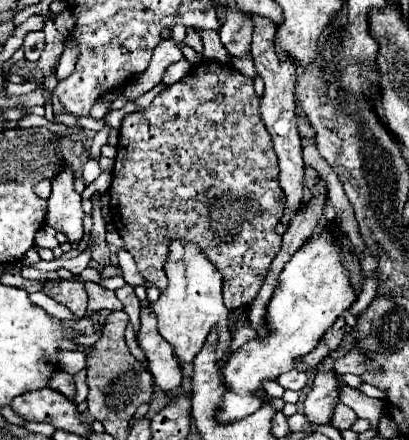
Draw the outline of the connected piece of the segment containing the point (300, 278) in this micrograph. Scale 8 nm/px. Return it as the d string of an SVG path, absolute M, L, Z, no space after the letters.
M320 228L284 266L278 286L266 306L264 322L268 334L248 340L242 348L234 350L222 366L226 392L216 412L218 422L228 424L254 414L262 406L258 394L264 390L264 380L276 380L282 372L296 368L300 356L312 352L334 320L356 300L354 292L350 292L350 282L338 260L338 252L330 232Z

